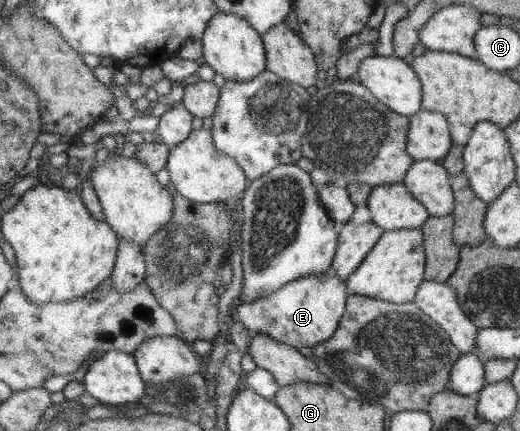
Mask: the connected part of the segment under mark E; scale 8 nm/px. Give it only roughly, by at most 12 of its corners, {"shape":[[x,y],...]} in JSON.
{"shape":[[333,270],[302,276],[231,320],[251,336],[312,348],[333,336],[346,284]]}

